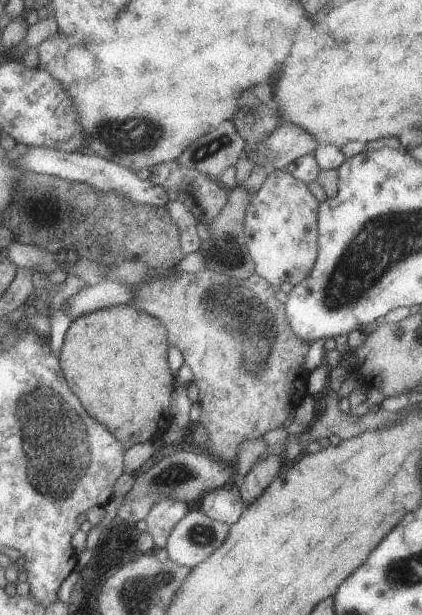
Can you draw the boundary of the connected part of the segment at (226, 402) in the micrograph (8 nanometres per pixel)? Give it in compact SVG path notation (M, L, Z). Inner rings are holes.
M204 267L201 271L182 269L181 273L173 273L171 277L142 285L139 299L132 303L159 317L170 331L172 347L185 351L185 363L191 367L194 375L192 381L199 387L198 402L202 407L200 422L209 433L206 447L211 456L225 463L236 465L238 447L244 441L259 439L267 431L283 427L308 394L307 380L310 373L305 368L304 358L312 343L303 341L293 331L284 304L277 299L276 290L274 285L257 273L239 280ZM261 347L265 349L267 363L261 363Z

